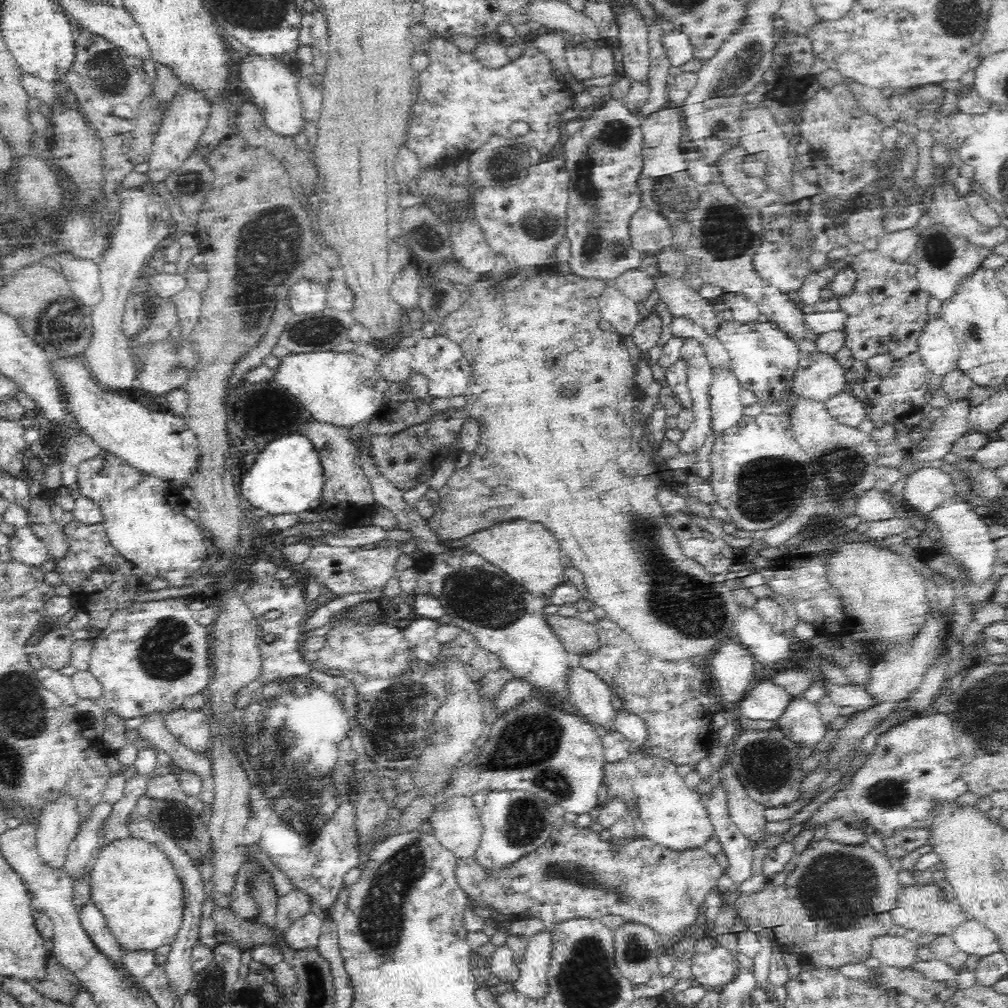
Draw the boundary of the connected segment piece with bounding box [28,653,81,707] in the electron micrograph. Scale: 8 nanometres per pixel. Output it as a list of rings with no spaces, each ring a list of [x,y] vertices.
[[[32,653],[29,656],[29,663],[31,667],[35,670],[38,680],[44,685],[46,690],[53,692],[60,700],[62,704],[66,706],[77,706],[78,700],[81,698],[77,695],[75,691],[75,686],[71,677],[61,674],[59,671],[50,670],[46,668],[38,655]]]

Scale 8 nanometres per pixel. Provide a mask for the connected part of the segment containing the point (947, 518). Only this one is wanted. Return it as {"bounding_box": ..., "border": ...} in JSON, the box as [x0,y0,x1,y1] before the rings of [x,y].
{"bounding_box":[927,496,998,583],"border":[[[956,496],[942,501],[938,508],[927,513],[927,518],[934,521],[941,538],[939,548],[952,555],[954,561],[958,561],[964,567],[964,573],[970,577],[974,583],[985,581],[995,561],[998,543],[989,535],[986,518],[976,513],[976,508],[964,498]]]}

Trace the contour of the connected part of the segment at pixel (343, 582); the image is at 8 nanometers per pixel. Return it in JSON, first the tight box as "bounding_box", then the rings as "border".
{"bounding_box":[302,544,401,598],"border":[[[318,544],[312,546],[308,558],[302,563],[302,577],[316,580],[321,586],[328,588],[336,598],[355,592],[368,592],[376,587],[384,588],[392,577],[399,575],[394,566],[400,554],[401,551],[394,546],[371,546],[370,549]]]}

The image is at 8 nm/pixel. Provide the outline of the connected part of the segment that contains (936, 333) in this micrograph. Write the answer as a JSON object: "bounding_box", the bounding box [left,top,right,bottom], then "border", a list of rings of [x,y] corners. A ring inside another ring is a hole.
{"bounding_box":[918,319,960,377],"border":[[[942,319],[929,320],[919,339],[918,352],[923,365],[934,375],[944,377],[958,368],[960,346],[950,326]]]}

